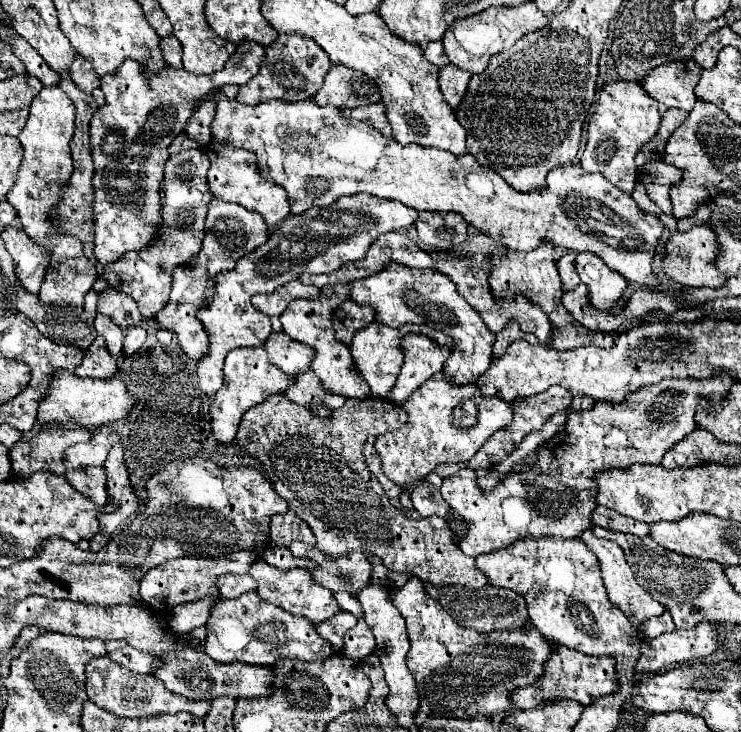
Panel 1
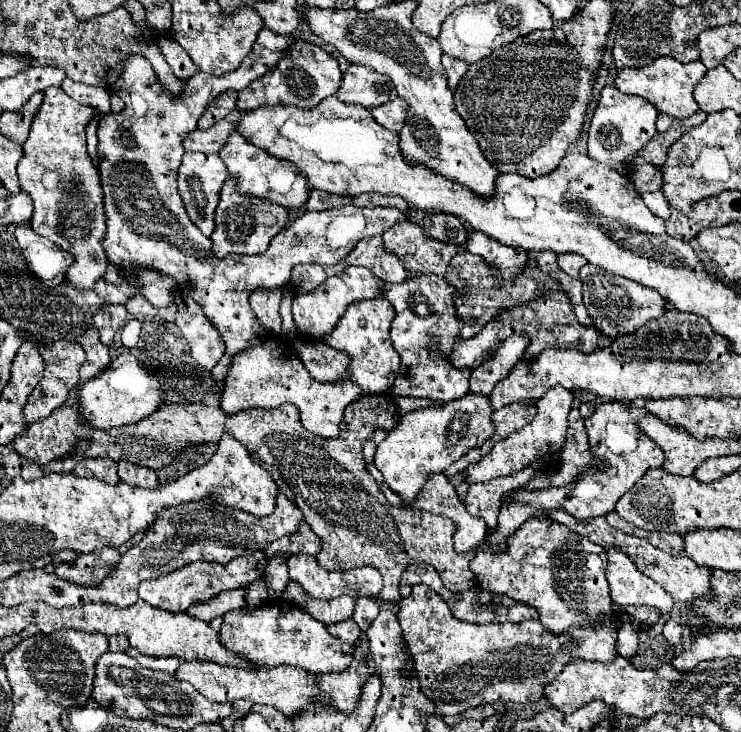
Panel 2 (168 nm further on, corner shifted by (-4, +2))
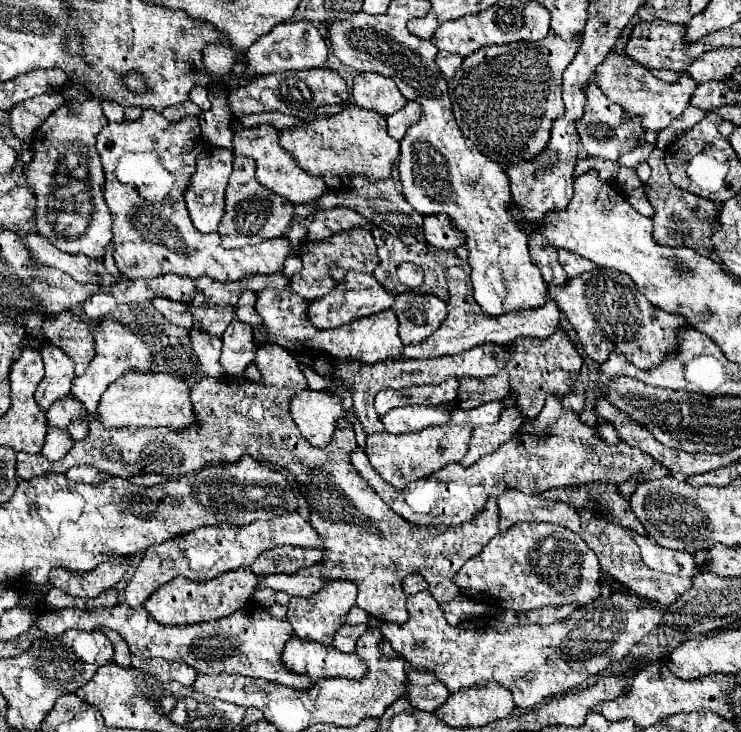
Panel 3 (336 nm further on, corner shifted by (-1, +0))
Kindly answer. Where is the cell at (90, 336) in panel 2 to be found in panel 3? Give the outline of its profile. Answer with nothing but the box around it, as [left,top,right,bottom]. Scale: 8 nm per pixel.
[42,310,94,376]

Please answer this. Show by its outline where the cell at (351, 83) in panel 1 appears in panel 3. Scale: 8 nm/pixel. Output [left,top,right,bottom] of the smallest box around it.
[352,72,408,116]

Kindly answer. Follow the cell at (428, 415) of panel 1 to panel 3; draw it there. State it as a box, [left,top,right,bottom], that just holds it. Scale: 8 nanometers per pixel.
[366,424,472,488]

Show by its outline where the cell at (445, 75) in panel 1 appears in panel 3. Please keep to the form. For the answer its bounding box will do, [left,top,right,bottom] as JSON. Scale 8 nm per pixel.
[436,52,462,80]

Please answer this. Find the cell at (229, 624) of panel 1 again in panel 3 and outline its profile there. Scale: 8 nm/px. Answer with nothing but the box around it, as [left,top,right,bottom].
[284,636,368,680]

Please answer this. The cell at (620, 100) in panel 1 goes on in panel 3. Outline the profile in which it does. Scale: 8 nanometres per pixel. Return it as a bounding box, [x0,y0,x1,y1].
[576,82,644,162]

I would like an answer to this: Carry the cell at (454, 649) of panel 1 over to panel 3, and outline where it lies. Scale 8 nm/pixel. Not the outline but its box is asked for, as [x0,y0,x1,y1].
[380,592,666,708]

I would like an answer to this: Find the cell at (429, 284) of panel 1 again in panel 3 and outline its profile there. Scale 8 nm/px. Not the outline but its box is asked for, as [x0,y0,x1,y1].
[396,294,446,344]

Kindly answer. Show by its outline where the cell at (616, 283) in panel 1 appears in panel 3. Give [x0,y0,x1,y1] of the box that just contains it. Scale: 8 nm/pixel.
[550,268,690,370]

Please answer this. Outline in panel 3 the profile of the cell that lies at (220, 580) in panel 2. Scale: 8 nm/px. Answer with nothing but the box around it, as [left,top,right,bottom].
[146,568,256,626]

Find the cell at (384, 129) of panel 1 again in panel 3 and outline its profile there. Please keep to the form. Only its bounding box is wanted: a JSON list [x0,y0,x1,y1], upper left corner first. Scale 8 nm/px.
[388,102,422,140]

